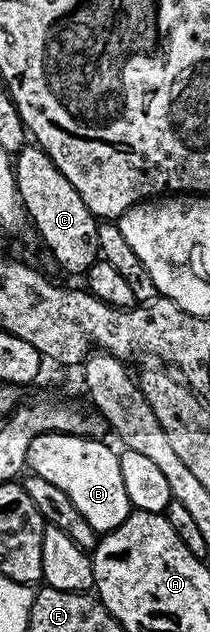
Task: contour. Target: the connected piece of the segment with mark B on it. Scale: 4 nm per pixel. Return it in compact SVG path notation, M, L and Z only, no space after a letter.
M38 434L32 444L28 444L26 449L26 465L36 476L48 480L48 484L56 484L72 504L76 504L76 509L80 511L80 516L92 524L92 528L99 532L114 530L132 512L128 492L124 492L124 476L120 476L120 460L116 450L110 446L105 446L105 441L97 438L81 438L75 434Z

